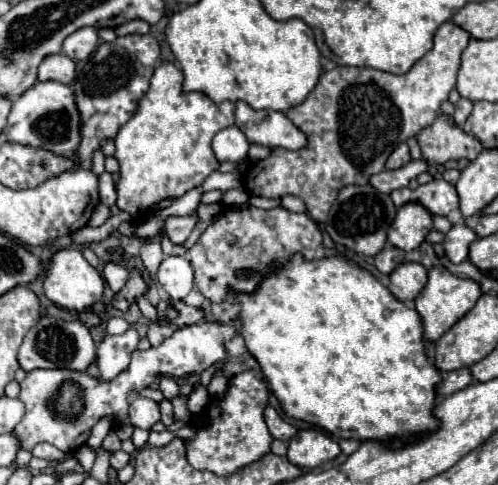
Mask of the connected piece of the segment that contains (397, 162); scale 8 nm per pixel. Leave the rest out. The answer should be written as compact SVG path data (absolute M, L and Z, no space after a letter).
M401 143L393 153L391 153L391 157L387 159L387 169L399 169L399 167L403 167L403 165L407 165L411 161L411 157L409 157L409 147L407 147L407 143Z

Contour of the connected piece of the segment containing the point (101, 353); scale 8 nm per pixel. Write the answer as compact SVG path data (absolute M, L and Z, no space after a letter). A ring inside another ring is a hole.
M129 327L123 335L107 337L101 341L97 347L97 361L99 361L99 371L101 379L111 381L115 379L131 361L131 353L137 349L139 335L135 327Z

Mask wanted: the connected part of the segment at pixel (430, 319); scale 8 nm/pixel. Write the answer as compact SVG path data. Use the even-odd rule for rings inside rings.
M441 265L431 267L429 281L415 299L415 309L423 319L425 341L435 343L445 331L449 331L449 327L453 327L453 323L457 323L457 319L461 319L467 311L473 309L479 297L481 297L481 289L479 289L479 283L475 283L473 279L459 279Z

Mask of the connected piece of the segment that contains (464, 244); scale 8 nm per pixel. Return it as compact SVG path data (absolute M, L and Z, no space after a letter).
M465 223L461 225L453 225L449 229L449 233L445 235L443 247L445 247L445 255L451 263L461 263L467 259L469 253L469 245L477 239L475 231L469 229Z

